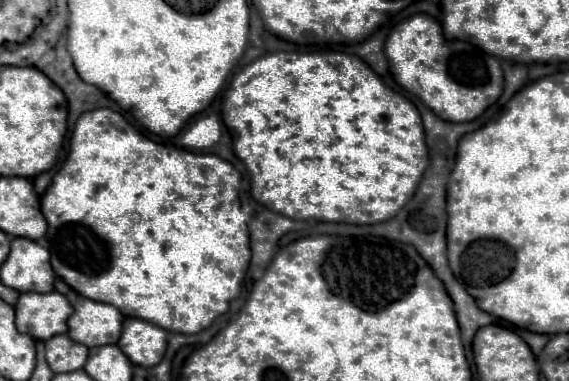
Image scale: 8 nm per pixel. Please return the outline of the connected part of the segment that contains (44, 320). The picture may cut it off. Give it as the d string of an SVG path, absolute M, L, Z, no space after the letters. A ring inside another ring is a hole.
M21 293L17 305L17 329L35 339L51 339L53 335L67 333L67 319L73 307L65 295L51 293Z

